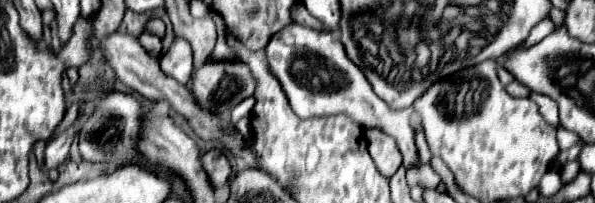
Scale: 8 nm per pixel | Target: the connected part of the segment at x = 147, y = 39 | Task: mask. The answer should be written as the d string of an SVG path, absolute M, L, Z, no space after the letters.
M143 32L137 40L141 42L141 46L143 46L147 52L151 52L151 56L159 58L159 56L163 54L163 44L161 44L159 36L155 36L155 34L151 34L151 32Z

